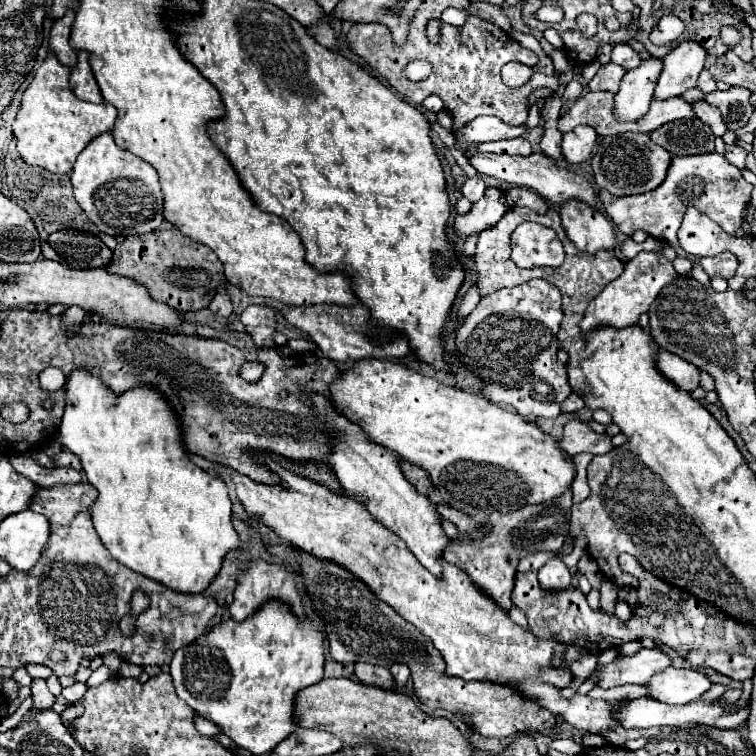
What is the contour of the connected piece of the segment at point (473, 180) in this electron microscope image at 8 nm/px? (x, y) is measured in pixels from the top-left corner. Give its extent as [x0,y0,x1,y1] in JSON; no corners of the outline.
[462,176,486,202]

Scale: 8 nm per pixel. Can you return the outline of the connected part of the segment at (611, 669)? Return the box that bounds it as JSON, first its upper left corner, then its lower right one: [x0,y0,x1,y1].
[596,648,670,688]

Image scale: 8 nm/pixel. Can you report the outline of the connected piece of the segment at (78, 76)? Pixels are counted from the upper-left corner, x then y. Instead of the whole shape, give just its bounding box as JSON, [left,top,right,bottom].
[70,52,102,102]

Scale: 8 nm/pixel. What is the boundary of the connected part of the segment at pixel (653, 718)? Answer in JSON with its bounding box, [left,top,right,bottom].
[614,698,748,730]

